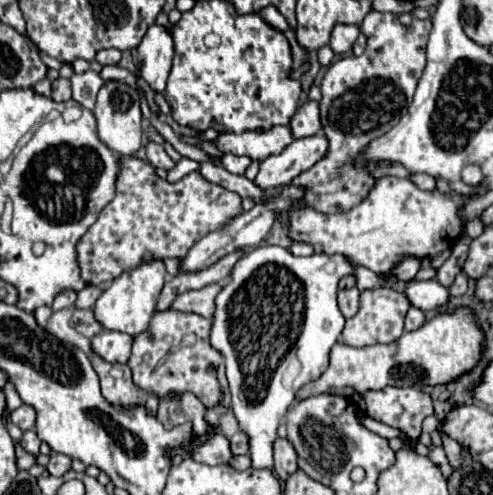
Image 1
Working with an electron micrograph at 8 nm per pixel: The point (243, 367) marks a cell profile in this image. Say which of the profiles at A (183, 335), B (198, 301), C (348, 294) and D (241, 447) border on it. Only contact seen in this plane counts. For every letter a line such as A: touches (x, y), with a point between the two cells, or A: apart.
A: touches (212, 345)
B: touches (214, 301)
C: touches (338, 305)
D: touches (247, 440)

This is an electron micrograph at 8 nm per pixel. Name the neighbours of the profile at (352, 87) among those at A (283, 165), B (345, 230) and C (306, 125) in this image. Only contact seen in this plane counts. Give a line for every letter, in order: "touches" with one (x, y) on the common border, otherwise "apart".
A: touches (316, 161)
B: touches (338, 211)
C: touches (319, 116)

